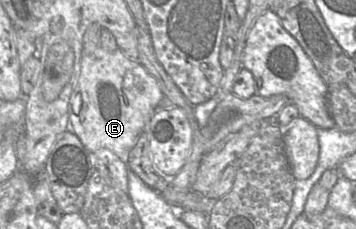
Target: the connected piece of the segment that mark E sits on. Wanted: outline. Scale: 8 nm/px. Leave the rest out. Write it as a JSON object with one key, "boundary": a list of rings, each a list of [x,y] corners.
{"boundary":[[[98,46],[91,53],[83,53],[80,75],[69,103],[69,127],[90,153],[110,150],[127,162],[129,152],[146,130],[163,96],[157,80],[138,61],[128,58],[119,48],[107,51]]]}

